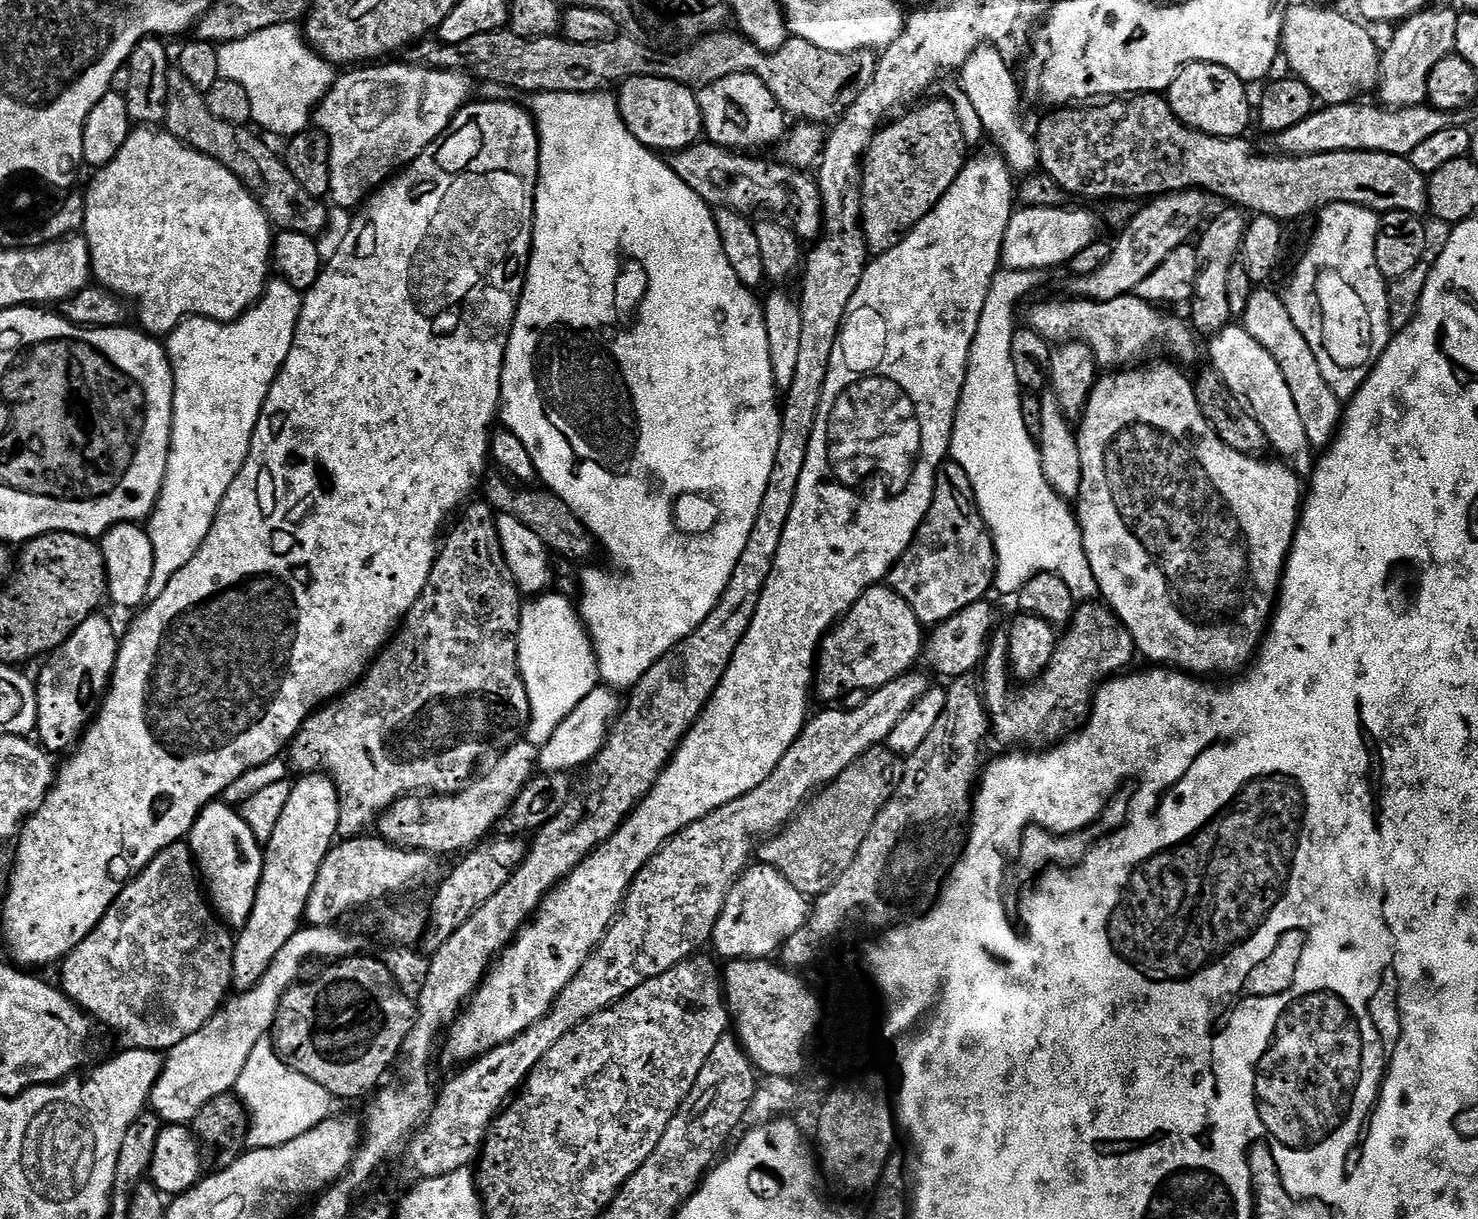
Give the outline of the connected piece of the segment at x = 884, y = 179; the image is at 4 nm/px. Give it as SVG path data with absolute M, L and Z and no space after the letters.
M932 100L925 108L908 112L901 120L893 119L887 126L881 127L870 142L862 157L864 185L860 219L864 223L864 237L869 253L879 254L894 250L894 246L901 244L914 230L914 226L918 226L918 222L922 222L922 218L926 218L926 214L930 214L934 206L942 202L946 190L954 186L954 178L958 178L958 174L964 169L970 152L970 146L964 140L958 123L956 109L957 105L948 100Z

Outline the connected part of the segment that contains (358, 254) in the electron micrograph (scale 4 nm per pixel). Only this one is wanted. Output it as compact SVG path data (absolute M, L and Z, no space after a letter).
M488 100L485 104L469 102L456 113L452 120L452 127L444 135L434 142L430 142L430 146L426 146L426 150L422 150L422 154L418 154L418 158L414 158L412 164L407 165L403 171L393 176L387 184L380 185L364 201L359 211L353 215L350 232L343 239L338 254L321 267L318 282L314 282L314 286L309 292L303 293L300 317L298 318L298 326L294 330L294 342L290 346L290 354L286 354L284 369L280 371L278 378L270 386L270 394L262 406L256 429L252 435L252 445L248 451L246 462L240 473L234 478L230 490L226 490L218 514L210 526L210 534L206 534L206 542L202 542L202 546L198 546L198 554L194 554L194 558L190 558L190 562L186 562L186 566L182 566L182 570L178 570L178 574L174 574L170 578L166 590L162 590L162 594L158 594L158 598L151 600L147 607L139 613L141 616L129 626L128 633L125 636L123 633L120 652L116 655L116 669L112 672L112 682L108 685L108 691L104 693L104 702L100 705L95 720L88 725L88 729L81 736L79 744L67 757L69 760L64 765L59 765L52 789L48 791L48 796L42 802L42 806L35 814L25 819L18 833L18 839L15 841L15 843L17 842L16 848L14 844L14 863L11 865L11 868L13 867L12 877L8 880L8 897L4 900L4 940L8 943L9 950L12 951L13 958L11 957L11 959L17 965L52 964L55 960L57 963L69 956L92 933L94 926L98 926L98 922L104 917L106 910L110 910L110 906L118 898L118 894L122 894L124 887L131 880L136 879L162 849L171 844L181 843L187 837L204 807L219 801L227 787L236 779L241 778L247 771L277 759L282 753L280 751L283 748L285 751L291 745L292 739L296 737L298 730L308 721L313 712L317 711L325 702L331 702L337 696L343 696L349 688L363 680L365 672L372 665L372 661L380 655L384 645L391 641L394 633L399 629L404 616L412 609L414 602L422 594L422 590L430 578L432 564L436 561L438 541L442 536L440 527L443 526L444 519L447 518L448 512L454 511L453 513L455 513L469 499L467 496L475 488L477 491L478 485L486 476L484 467L490 464L490 433L493 431L498 420L498 413L501 411L500 383L504 369L504 355L508 349L508 339L512 333L516 307L520 305L520 295L524 289L524 279L528 273L528 259L532 256L532 226L536 223L536 181L539 179L540 135L536 133L535 119L527 107L520 105L519 108L516 104L503 104L500 100Z

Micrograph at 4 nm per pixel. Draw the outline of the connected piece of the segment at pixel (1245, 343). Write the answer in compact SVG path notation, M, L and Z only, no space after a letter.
M1229 326L1211 337L1211 367L1223 378L1224 384L1234 390L1266 434L1271 451L1276 451L1285 461L1290 462L1297 476L1308 478L1314 467L1314 449L1306 438L1306 426L1302 426L1302 417L1298 415L1298 406L1294 406L1294 394L1286 386L1286 378L1274 362L1270 350L1266 350L1242 326Z

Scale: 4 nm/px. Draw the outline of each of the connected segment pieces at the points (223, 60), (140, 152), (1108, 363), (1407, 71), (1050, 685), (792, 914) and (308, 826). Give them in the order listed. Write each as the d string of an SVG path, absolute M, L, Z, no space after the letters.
M296 24L258 30L241 40L219 45L216 53L221 77L238 82L238 86L246 90L252 124L268 131L262 138L270 150L279 153L286 147L285 138L297 136L313 123L316 105L332 89L338 75L333 65L308 47Z
M140 126L129 132L122 150L118 150L115 158L93 176L96 177L93 178L92 185L89 186L88 192L86 191L84 196L86 218L82 233L84 239L88 241L92 259L92 275L99 287L109 288L110 291L115 292L118 296L123 296L125 301L130 302L134 309L135 319L136 316L140 319L139 327L148 335L157 338L167 337L169 332L173 332L183 320L187 320L190 316L201 316L207 320L217 320L228 324L259 302L270 279L268 268L270 272L270 265L273 263L274 228L260 201L248 193L246 185L234 174L230 174L230 170L226 170L226 166L222 166L214 158L204 156L200 152L194 151L193 148L189 148L187 144L169 134L167 130Z
M1129 294L1122 298L1114 298L1110 302L1098 302L1097 300L1081 300L1079 298L1067 298L1068 300L1044 300L1036 304L1028 312L1027 327L1036 331L1049 344L1056 346L1061 342L1080 341L1088 344L1090 350L1096 356L1096 362L1104 370L1120 370L1131 360L1139 358L1143 352L1151 350L1155 344L1161 344L1169 348L1178 359L1179 363L1192 364L1196 360L1196 339L1197 333L1190 327L1187 319L1179 320L1176 316L1167 316L1167 311L1161 310L1157 305L1150 304L1141 296Z
M1429 6L1422 12L1409 16L1399 25L1392 41L1382 52L1380 63L1380 83L1378 93L1387 107L1412 108L1424 104L1428 99L1428 79L1430 74L1447 56L1456 51L1459 15L1457 9Z
M1084 602L1077 607L1076 613L1072 615L1072 620L1063 629L1056 646L1056 653L1047 670L1034 682L1021 687L1024 688L1021 692L1015 692L1012 689L1014 681L1008 667L1008 638L1004 634L998 636L988 644L983 658L982 691L991 727L994 729L995 735L997 732L1006 743L1012 744L1008 746L1031 746L1036 750L1044 750L1055 745L1065 734L1079 729L1087 721L1092 711L1096 692L1100 685L1121 675L1127 669L1124 667L1138 656L1136 643L1130 630L1117 618L1115 612L1100 602Z
M756 862L744 869L740 879L730 890L730 894L722 906L722 914L712 931L710 944L711 947L716 947L725 956L725 961L728 962L733 960L766 960L779 953L786 938L790 938L790 934L798 934L798 930L802 930L809 915L809 897L794 890L794 886L790 886L790 882L786 882L786 878L782 874L778 874L778 870L774 866Z
M304 774L299 779L293 783L273 836L263 849L264 869L254 910L250 910L250 918L234 940L232 982L240 990L253 988L259 982L262 974L270 970L278 950L301 928L318 870L338 840L340 803L335 784L324 774Z

